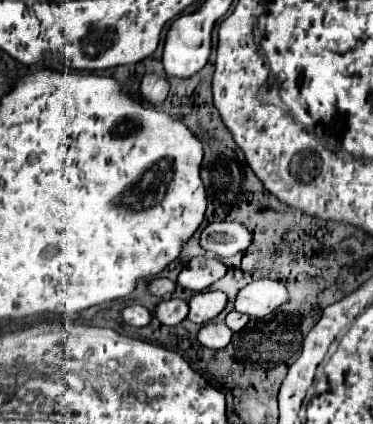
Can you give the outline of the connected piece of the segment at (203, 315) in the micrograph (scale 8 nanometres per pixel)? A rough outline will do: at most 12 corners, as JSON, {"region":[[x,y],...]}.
{"region":[[222,291],[196,293],[188,319],[206,325],[228,303]]}

